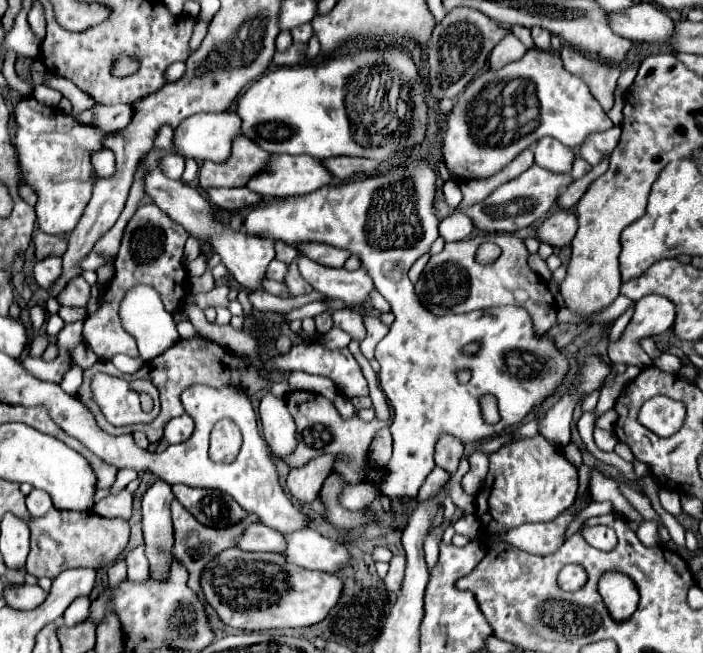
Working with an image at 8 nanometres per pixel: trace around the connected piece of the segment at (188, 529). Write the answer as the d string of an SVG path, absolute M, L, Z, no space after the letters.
M173 500L173 504L171 504L171 518L173 518L173 530L175 530L173 554L187 566L187 570L189 570L189 586L191 586L195 592L201 592L199 578L201 578L203 568L205 568L219 552L237 546L237 540L241 538L241 532L243 532L243 528L245 528L245 524L237 524L237 526L231 526L231 528L223 528L223 530L219 530L219 528L207 528L207 526L199 524L177 500Z

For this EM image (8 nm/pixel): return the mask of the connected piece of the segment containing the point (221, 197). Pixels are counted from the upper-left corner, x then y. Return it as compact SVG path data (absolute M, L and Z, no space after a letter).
M215 188L215 190L207 190L207 196L209 200L223 208L223 210L229 210L229 212L237 212L237 210L243 210L247 206L253 206L257 202L263 200L261 194L255 194L251 192L249 188Z

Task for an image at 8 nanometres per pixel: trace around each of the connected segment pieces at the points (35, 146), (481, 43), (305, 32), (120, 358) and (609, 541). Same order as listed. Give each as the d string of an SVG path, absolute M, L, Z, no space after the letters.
M27 98L15 106L15 120L19 126L15 136L19 164L25 174L25 182L31 184L39 196L39 202L35 204L39 230L69 236L91 198L97 176L89 156L103 148L101 138L107 132L95 130L95 126L79 126L73 116L59 112L57 108L49 108L35 98Z
M455 8L447 12L441 24L435 26L429 42L429 94L433 94L437 100L443 98L455 98L459 92L465 90L465 86L475 78L483 68L487 68L487 60L491 50L509 34L509 26L497 24L489 16L485 16L479 10L471 8Z
M301 24L295 30L291 30L291 34L293 34L295 42L309 42L309 38L313 36L313 28L311 28L311 24Z
M117 354L111 362L113 362L123 374L135 374L135 372L143 366L143 360L141 360L141 358L129 358L129 356L123 356L123 354Z
M585 526L581 530L581 536L585 538L587 544L599 550L613 550L617 544L617 536L611 528L607 526Z

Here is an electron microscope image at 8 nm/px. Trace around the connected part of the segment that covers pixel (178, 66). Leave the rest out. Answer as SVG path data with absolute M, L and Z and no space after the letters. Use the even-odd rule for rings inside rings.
M175 62L165 70L165 80L167 82L175 82L175 80L179 80L183 76L183 72L185 72L185 64L183 62Z

